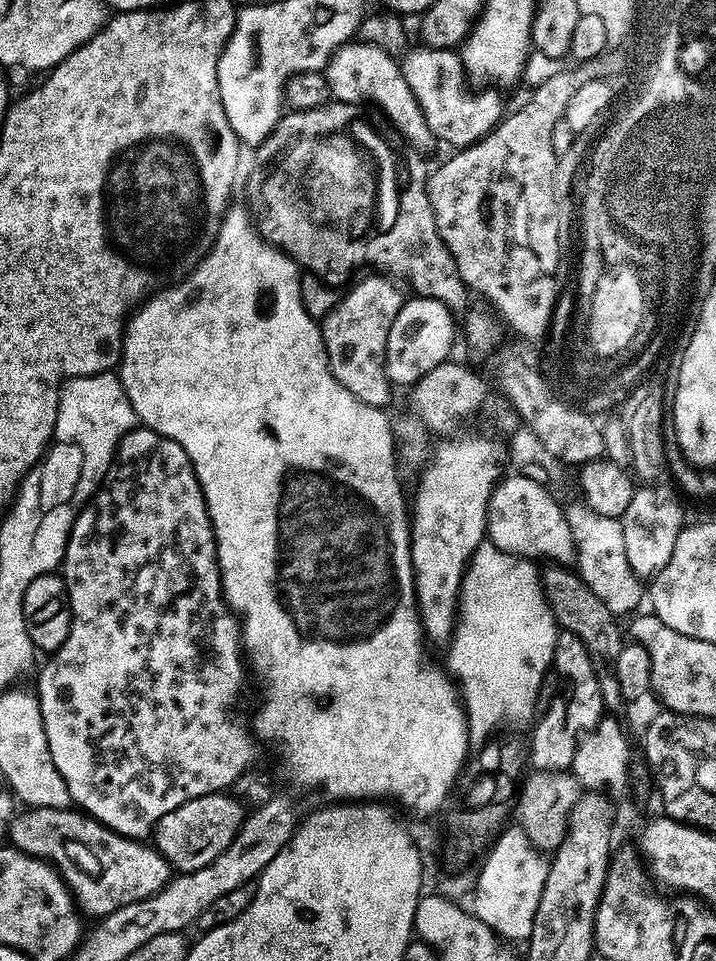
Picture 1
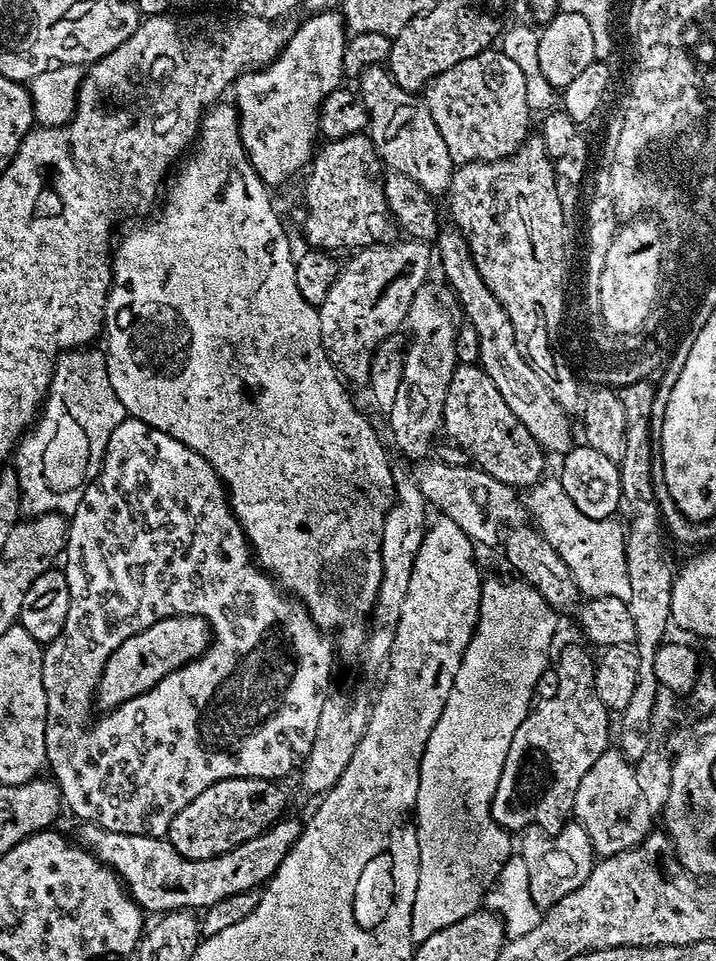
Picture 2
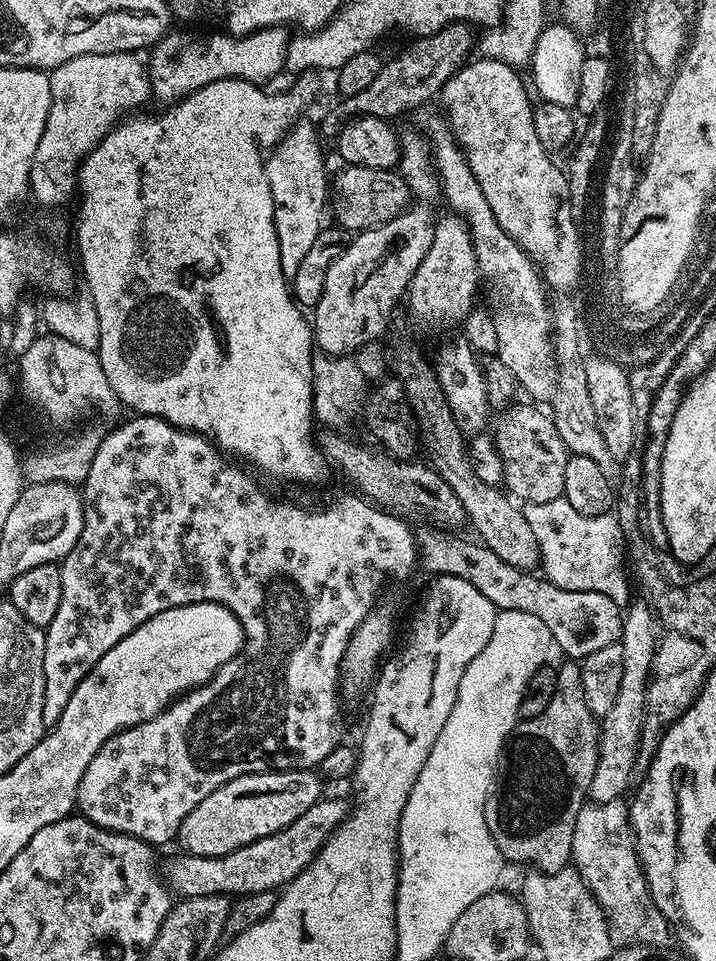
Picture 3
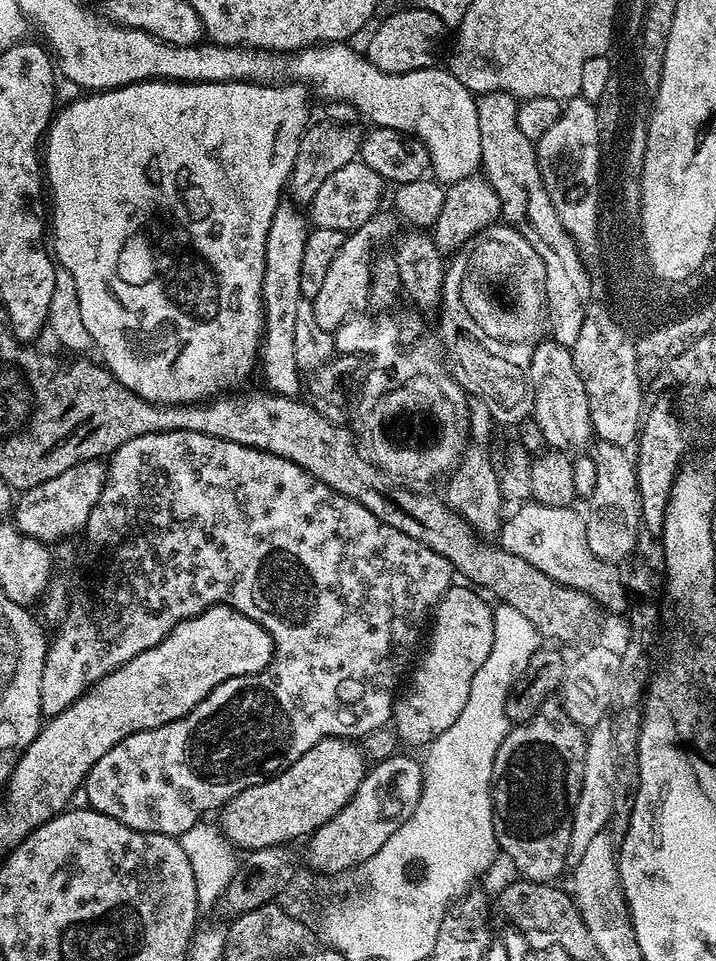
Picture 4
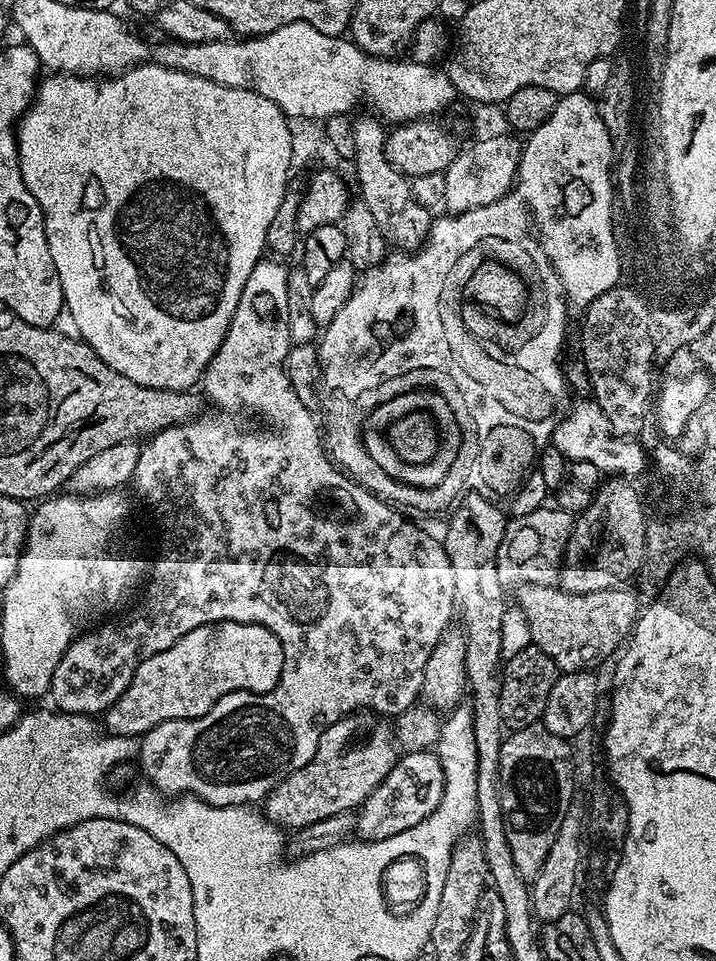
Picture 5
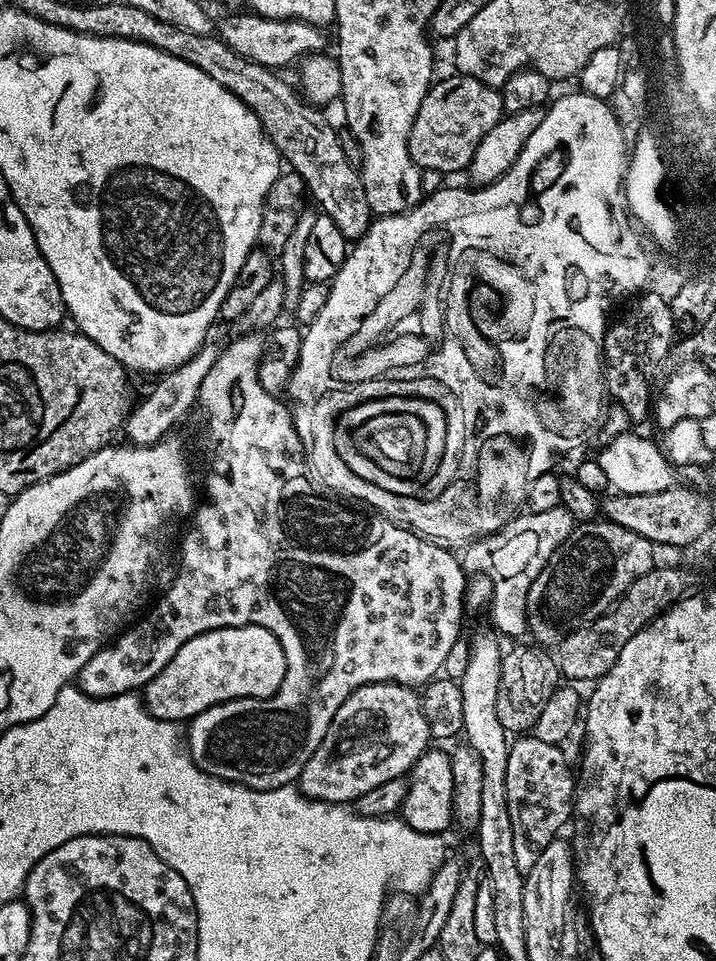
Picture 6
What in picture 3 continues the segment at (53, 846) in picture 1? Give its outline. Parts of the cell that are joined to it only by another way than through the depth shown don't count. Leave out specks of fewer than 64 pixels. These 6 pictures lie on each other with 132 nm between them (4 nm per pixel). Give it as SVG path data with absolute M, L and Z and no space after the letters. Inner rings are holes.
M321 798L310 806L290 826L278 830L278 834L270 834L266 838L258 838L258 842L250 842L250 846L242 846L230 854L221 856L190 856L179 854L166 868L166 883L177 897L186 896L227 896L239 898L258 894L259 892L276 892L283 889L298 874L306 870L316 861L322 846L336 829L348 817L350 804L344 800L327 800Z

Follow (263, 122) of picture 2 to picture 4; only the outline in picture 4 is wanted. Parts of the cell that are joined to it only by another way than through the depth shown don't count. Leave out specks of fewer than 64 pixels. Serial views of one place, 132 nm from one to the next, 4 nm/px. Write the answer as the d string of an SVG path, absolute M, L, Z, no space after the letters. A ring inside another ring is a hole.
M282 202L274 210L274 218L266 234L266 258L260 295L264 300L264 330L258 353L258 368L264 371L264 380L269 384L265 385L273 393L289 398L299 397L302 392L302 373L298 362L294 362L294 326L298 302L302 298L302 254L306 250L308 233L305 213L291 202Z

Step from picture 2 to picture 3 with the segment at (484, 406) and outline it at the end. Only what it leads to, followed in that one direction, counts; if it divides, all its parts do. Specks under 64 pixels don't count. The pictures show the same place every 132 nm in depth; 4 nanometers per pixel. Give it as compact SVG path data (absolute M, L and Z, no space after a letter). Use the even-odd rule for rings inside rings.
M513 403L497 415L500 417L496 420L494 439L504 467L503 483L507 491L524 504L554 502L564 495L568 447L558 434L555 419L540 409L543 407L520 403Z

